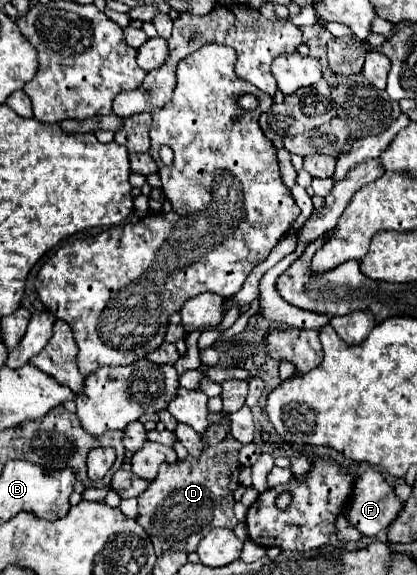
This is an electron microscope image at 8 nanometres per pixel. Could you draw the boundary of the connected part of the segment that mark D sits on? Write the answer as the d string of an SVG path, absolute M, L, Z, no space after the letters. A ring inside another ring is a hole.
M230 433L226 435L226 439L222 439L216 445L210 445L202 451L202 457L196 459L192 455L188 455L184 461L176 461L176 463L164 463L160 465L160 471L156 475L156 479L150 483L150 487L138 497L138 523L146 529L146 533L152 539L154 551L156 555L162 555L164 551L172 549L172 551L196 551L198 541L210 533L216 527L228 527L234 529L238 519L234 515L234 491L240 485L238 475L240 475L240 451L242 443L236 441Z

